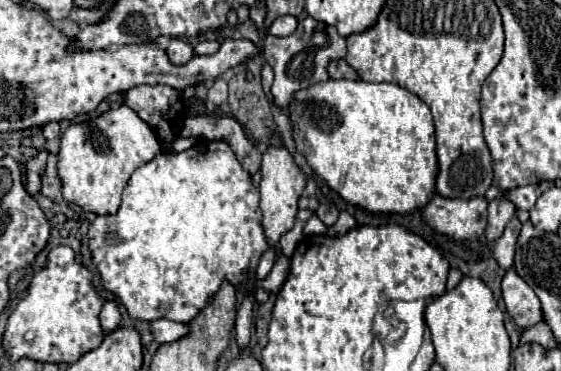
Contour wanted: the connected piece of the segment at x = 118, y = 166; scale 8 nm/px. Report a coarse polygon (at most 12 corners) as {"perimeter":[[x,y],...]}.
{"perimeter":[[127,106],[61,136],[63,198],[115,214],[161,146]]}

